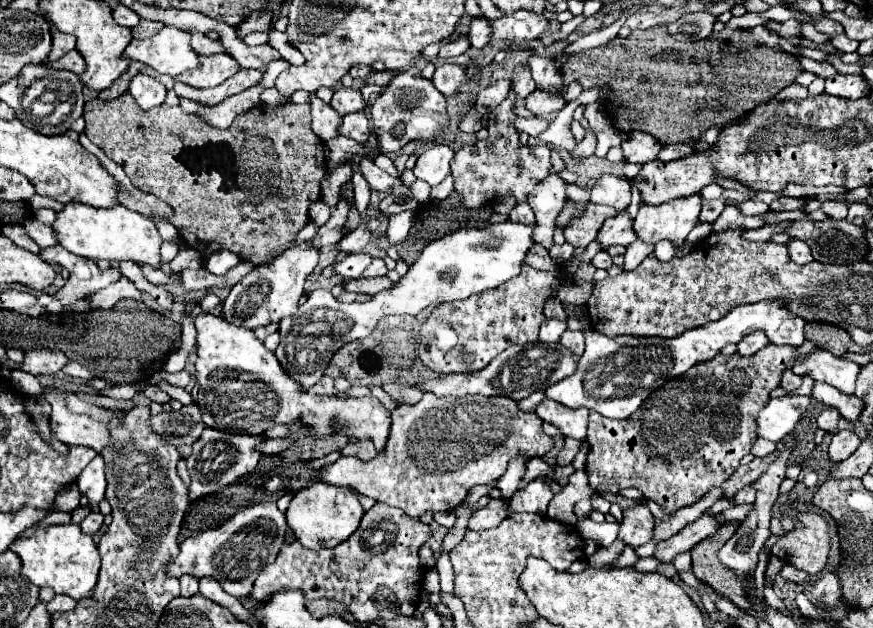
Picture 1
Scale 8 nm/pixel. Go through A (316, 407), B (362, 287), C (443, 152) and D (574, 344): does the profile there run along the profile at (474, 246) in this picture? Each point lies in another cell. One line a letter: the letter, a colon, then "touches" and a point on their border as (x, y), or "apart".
A: touches (292, 376)
B: touches (383, 290)
C: apart
D: apart

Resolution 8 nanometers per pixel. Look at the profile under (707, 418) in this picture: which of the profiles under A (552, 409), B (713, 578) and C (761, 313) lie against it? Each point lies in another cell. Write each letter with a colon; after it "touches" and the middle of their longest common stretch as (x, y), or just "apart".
A: touches (587, 424)
B: apart
C: touches (653, 391)

